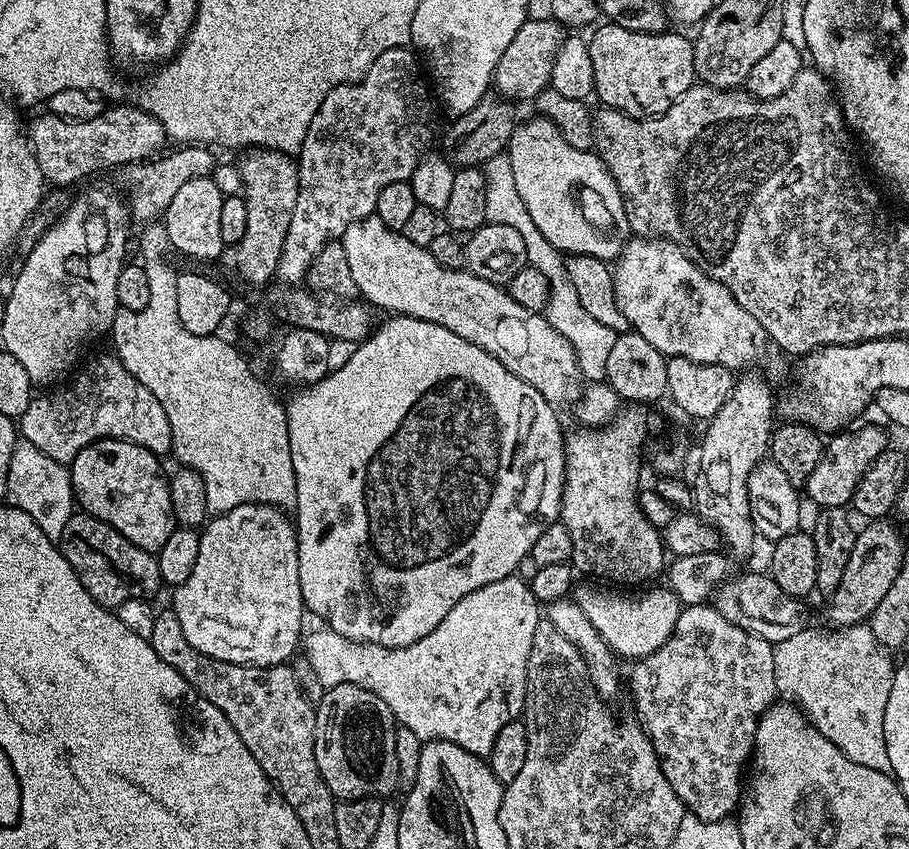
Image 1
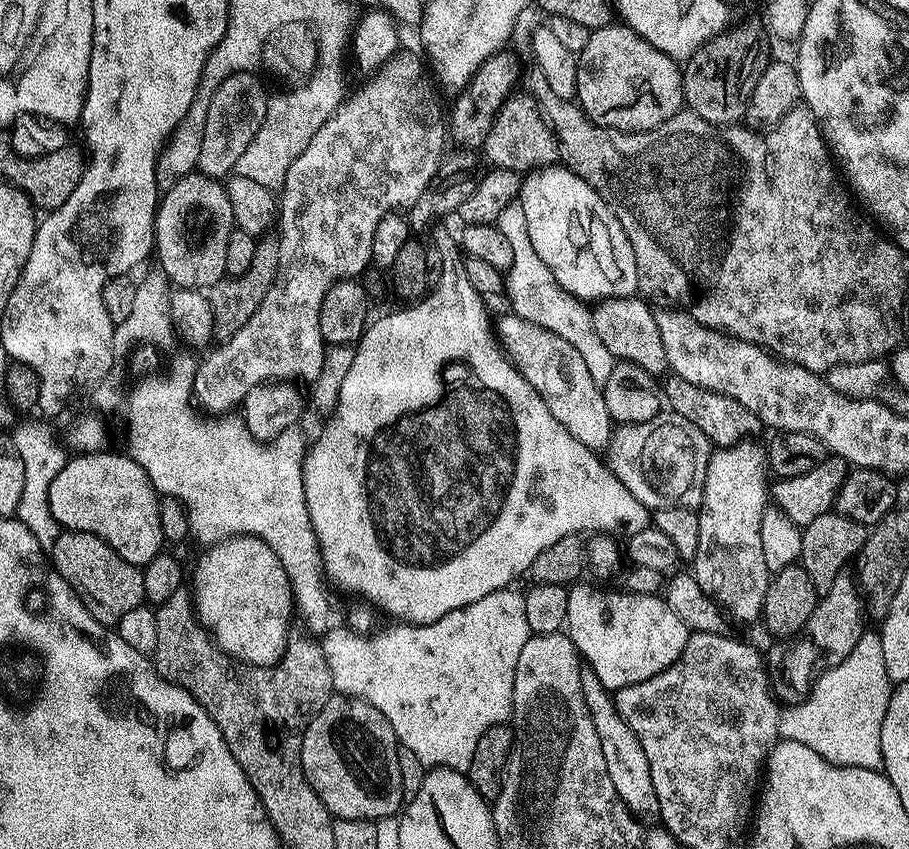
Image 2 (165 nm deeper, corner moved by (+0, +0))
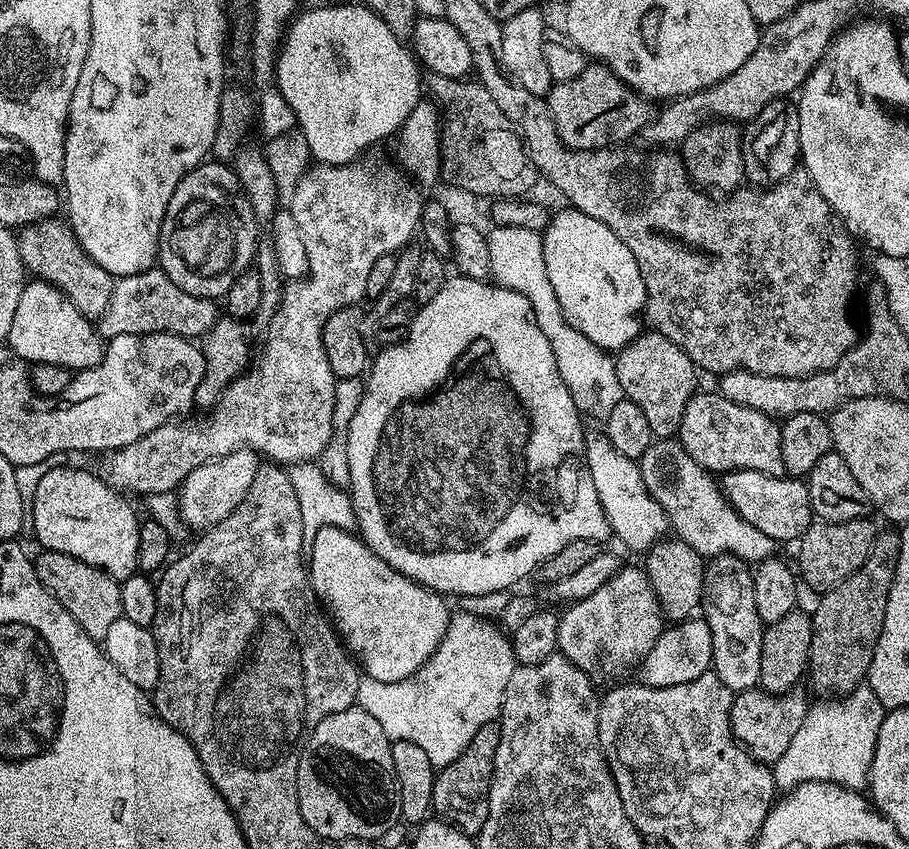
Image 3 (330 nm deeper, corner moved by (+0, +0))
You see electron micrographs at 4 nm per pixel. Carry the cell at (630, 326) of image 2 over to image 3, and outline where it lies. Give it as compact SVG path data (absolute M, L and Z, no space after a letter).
M655 330L641 331L635 340L620 349L615 362L618 382L625 397L634 402L642 414L646 414L646 422L650 422L653 437L675 437L680 430L682 414L686 414L690 398L698 391L696 363L678 346L674 346L670 338Z

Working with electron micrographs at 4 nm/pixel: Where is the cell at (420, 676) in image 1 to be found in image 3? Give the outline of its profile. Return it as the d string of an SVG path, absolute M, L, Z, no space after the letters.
M460 612L448 621L448 629L434 654L410 678L378 682L364 676L356 704L386 730L388 739L415 742L426 750L430 766L445 768L470 746L470 738L500 715L506 682L518 667L509 633L472 612Z

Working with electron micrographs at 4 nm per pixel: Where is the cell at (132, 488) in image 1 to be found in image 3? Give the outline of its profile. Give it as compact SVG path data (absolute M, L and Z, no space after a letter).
M51 468L38 482L34 502L30 505L30 528L41 549L70 554L82 562L100 568L123 582L137 575L138 530L141 517L99 475L80 468Z

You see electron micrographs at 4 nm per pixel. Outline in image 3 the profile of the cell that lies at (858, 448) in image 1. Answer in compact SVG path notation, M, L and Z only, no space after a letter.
M738 470L723 473L722 491L732 509L743 520L750 522L750 526L762 530L762 534L774 541L799 541L814 522L808 486L803 479L789 478L787 475L767 476L754 470Z

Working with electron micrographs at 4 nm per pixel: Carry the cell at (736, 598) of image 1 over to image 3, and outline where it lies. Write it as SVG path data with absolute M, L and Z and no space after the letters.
M628 566L621 567L620 571L618 571L614 574L614 578L610 578L610 582L606 582L606 586L598 586L598 590L594 590L594 594L590 594L590 598L582 598L581 600L569 603L567 605L567 607L565 607L565 608L568 608L568 609L566 609L565 612L561 611L559 613L559 617L560 617L560 625L558 626L558 652L559 652L559 655L565 656L565 658L567 658L570 662L574 662L574 666L578 666L578 670L582 670L583 672L585 672L585 674L587 674L587 676L593 677L597 681L612 680L612 679L613 679L612 681L615 681L617 678L620 678L620 677L615 678L615 676L622 675L623 672L626 671L627 668L631 666L631 664L632 664L632 667L639 665L640 661L644 659L644 655L647 654L647 652L650 651L650 649L654 646L654 642L657 640L658 637L660 637L661 632L663 632L666 627L666 621L664 619L664 614L663 614L663 612L661 612L660 603L658 602L658 598L654 594L654 590L650 586L650 582L648 581L648 574L647 574L647 572L644 571L643 567L640 567L640 566L636 566L636 568L628 568Z

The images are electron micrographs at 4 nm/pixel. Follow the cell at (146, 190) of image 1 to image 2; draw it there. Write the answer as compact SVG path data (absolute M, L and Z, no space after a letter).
M249 69L232 72L213 87L215 90L209 95L207 114L204 116L202 146L199 148L197 167L201 175L219 180L230 176L238 159L248 152L250 143L261 129L270 94L266 92L256 74Z

